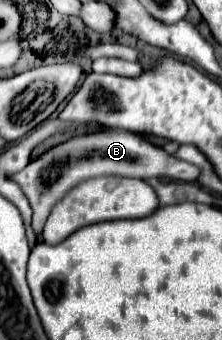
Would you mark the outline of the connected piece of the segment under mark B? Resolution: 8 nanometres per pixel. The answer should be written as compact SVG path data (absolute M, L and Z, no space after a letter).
M107 129L103 133L73 137L45 155L41 155L37 161L31 161L19 175L19 185L23 187L25 195L31 201L33 207L33 231L35 235L41 235L45 219L51 211L51 207L75 185L79 185L85 179L99 177L99 175L119 175L119 177L137 177L137 179L149 179L149 177L171 177L177 181L191 181L195 183L201 175L199 167L171 159L163 149L147 143L137 133L131 131L119 131L119 129Z

